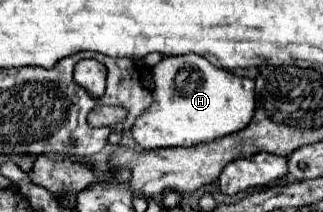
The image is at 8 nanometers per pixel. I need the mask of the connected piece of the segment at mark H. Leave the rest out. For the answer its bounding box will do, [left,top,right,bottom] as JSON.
[133,55,255,149]

